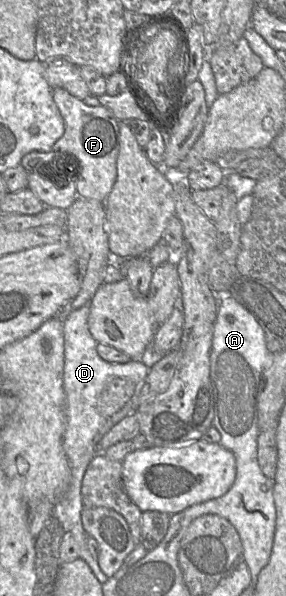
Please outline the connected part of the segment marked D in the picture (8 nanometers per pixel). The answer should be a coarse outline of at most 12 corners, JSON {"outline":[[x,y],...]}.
{"outline":[[90,303],[64,319],[66,425],[70,465],[112,428],[97,410],[115,377],[137,385],[141,359],[99,356]]}

